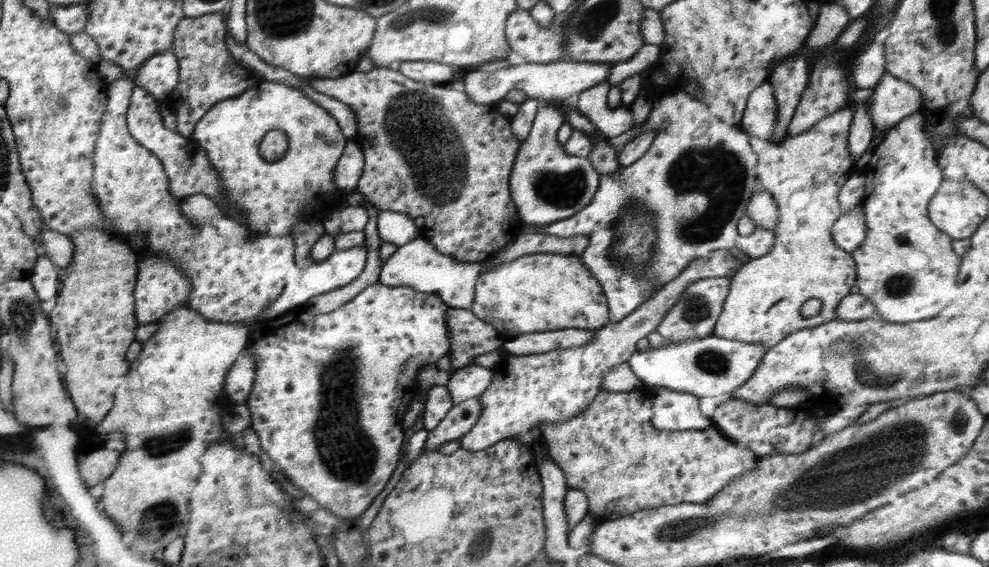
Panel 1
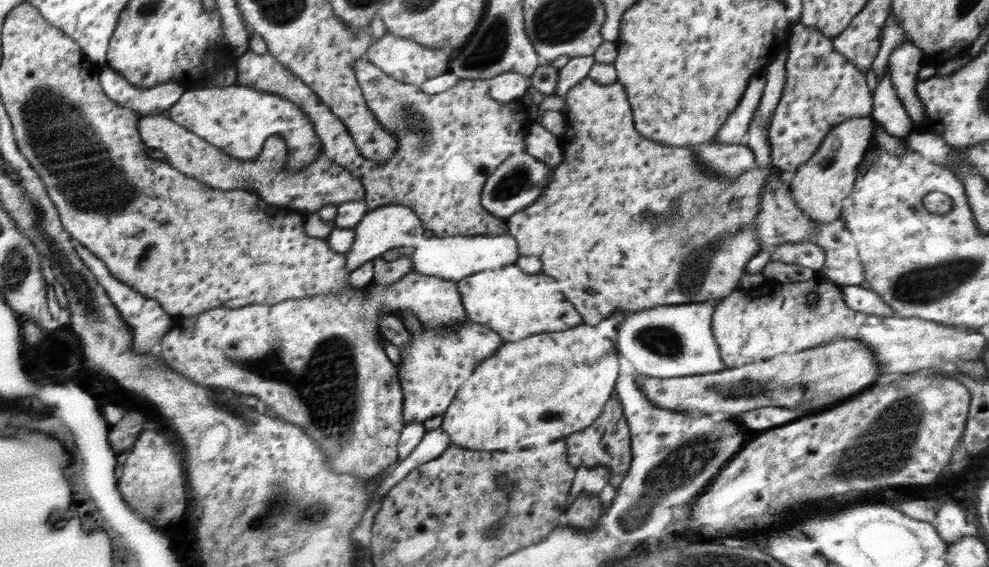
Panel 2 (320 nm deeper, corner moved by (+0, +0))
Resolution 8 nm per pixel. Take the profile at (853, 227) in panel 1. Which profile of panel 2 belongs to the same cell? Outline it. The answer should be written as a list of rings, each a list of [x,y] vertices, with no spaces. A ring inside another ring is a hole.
[[[784,242],[771,249],[770,261],[811,268],[818,273],[826,264],[824,249],[810,242]]]

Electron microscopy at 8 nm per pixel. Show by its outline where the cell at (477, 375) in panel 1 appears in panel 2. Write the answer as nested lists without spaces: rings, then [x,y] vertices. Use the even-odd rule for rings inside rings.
[[[466,322],[456,330],[439,331],[421,327],[411,334],[410,342],[399,348],[399,367],[405,392],[405,424],[428,421],[448,410],[461,386],[472,376],[473,370],[492,357],[504,344],[504,339],[489,326]]]

